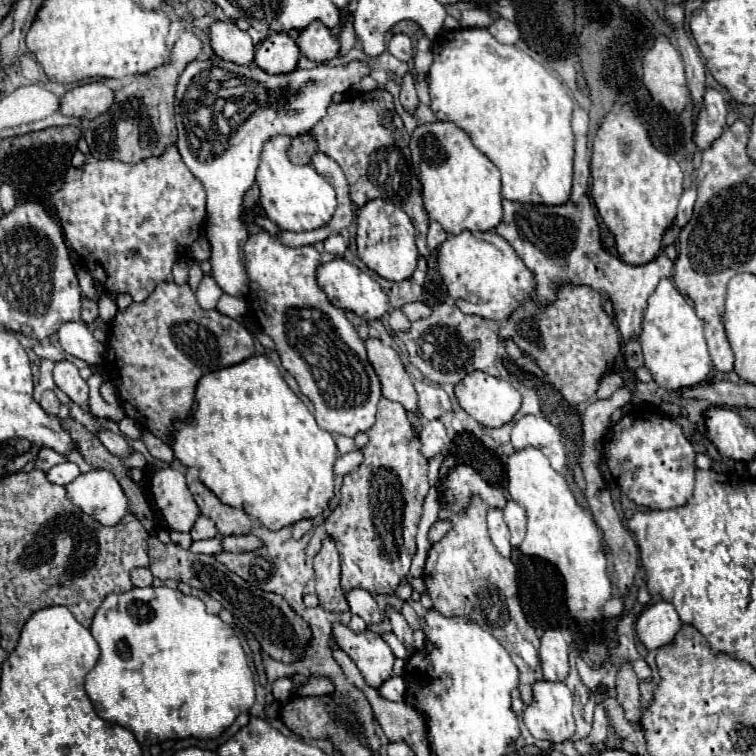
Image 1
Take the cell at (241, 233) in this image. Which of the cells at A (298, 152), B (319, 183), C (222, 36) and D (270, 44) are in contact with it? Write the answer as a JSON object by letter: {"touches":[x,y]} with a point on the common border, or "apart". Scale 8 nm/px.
{"A":{"touches":[300,135]},"B":{"touches":[263,150]},"C":{"touches":[232,61]},"D":{"touches":[273,73]}}

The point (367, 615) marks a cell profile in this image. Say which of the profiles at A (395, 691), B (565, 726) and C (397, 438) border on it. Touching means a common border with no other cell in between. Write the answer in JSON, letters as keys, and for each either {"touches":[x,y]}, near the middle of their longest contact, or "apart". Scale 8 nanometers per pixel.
{"A":"apart","B":"apart","C":{"touches":[359,587]}}

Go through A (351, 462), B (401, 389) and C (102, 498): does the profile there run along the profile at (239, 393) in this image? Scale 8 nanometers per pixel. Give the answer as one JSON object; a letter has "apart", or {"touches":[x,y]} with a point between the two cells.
{"A":{"touches":[334,465]},"B":"apart","C":"apart"}

